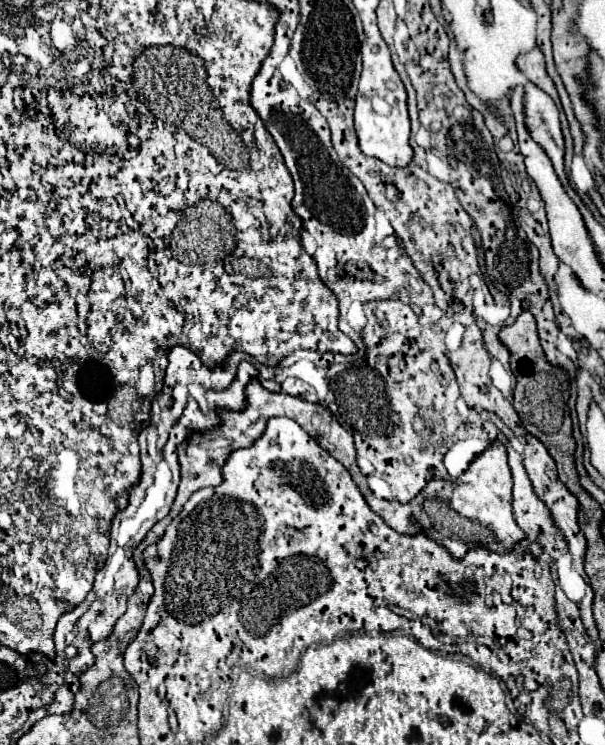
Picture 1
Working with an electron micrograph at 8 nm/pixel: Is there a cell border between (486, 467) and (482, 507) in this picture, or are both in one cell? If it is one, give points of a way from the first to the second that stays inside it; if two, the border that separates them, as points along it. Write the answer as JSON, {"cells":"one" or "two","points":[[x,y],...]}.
{"cells":"one","points":[[481,487]]}

